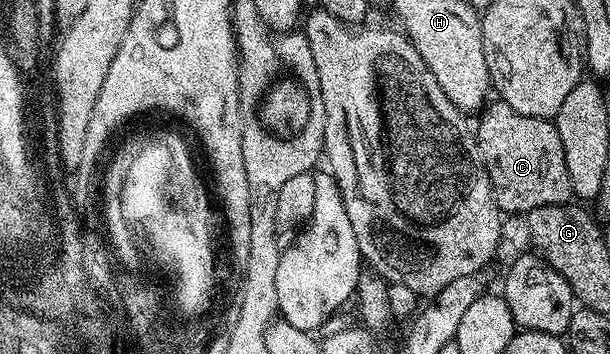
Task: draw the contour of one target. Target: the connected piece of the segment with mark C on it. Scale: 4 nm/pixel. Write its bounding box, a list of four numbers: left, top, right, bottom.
[476,100,571,216]

